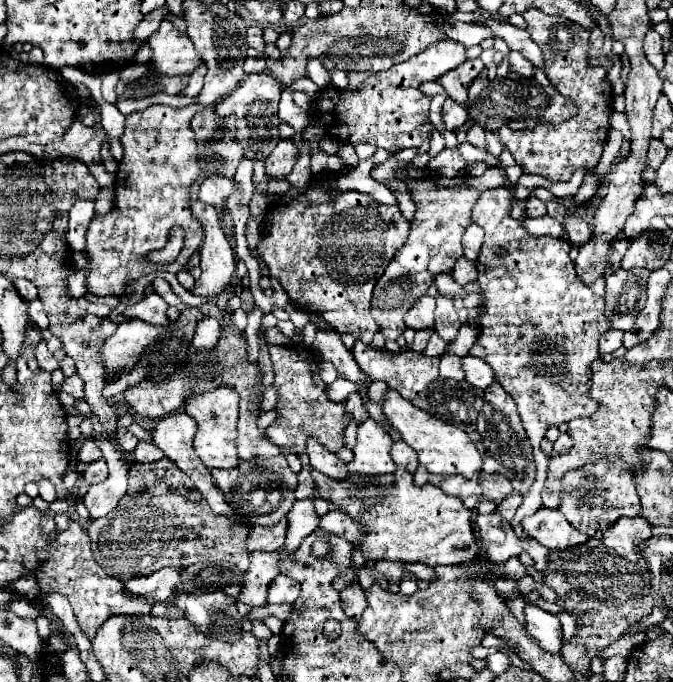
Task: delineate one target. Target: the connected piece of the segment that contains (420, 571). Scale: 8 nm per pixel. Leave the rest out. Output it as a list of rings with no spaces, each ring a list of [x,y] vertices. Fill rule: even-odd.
[[[405,564],[407,572],[413,572],[419,580],[425,580],[425,582],[433,582],[435,576],[433,576],[433,570],[427,568],[427,566],[421,566],[421,564]]]

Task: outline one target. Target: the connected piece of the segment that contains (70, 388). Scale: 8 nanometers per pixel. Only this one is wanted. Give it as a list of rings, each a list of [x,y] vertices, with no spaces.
[[[75,374],[75,376],[69,376],[65,378],[65,382],[59,386],[59,392],[67,392],[71,394],[73,398],[77,400],[85,400],[85,392],[83,392],[83,380]]]

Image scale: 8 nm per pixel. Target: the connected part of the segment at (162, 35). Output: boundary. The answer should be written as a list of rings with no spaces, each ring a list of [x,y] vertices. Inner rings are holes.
[[[163,20],[159,30],[149,38],[153,50],[153,68],[167,76],[191,74],[201,66],[201,54],[195,50],[189,36],[181,34],[169,20]]]

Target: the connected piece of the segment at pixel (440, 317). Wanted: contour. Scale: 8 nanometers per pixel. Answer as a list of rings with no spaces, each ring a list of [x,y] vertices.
[[[439,296],[437,298],[437,308],[435,308],[435,332],[451,344],[457,338],[457,332],[461,328],[461,322],[457,318],[457,310],[453,306],[451,298]]]

